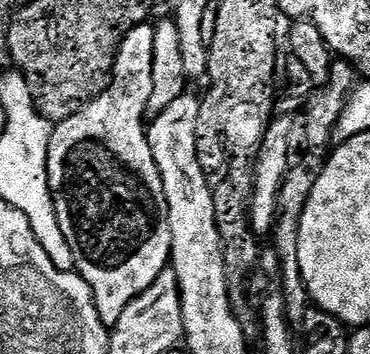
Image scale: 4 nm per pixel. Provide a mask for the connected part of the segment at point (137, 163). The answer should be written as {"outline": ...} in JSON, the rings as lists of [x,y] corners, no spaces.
{"outline":[[[151,23],[140,24],[134,30],[126,33],[123,42],[120,43],[120,52],[116,55],[116,66],[112,70],[112,78],[108,87],[99,96],[89,100],[79,112],[75,112],[70,118],[59,121],[53,127],[50,146],[48,147],[48,185],[52,191],[52,201],[58,218],[58,226],[62,230],[63,236],[66,237],[66,242],[70,242],[70,253],[73,255],[75,271],[79,272],[80,277],[90,286],[98,310],[98,318],[102,318],[105,326],[116,324],[118,318],[122,318],[122,310],[126,310],[126,306],[130,306],[130,302],[134,302],[134,298],[138,298],[138,294],[142,294],[142,290],[146,290],[150,286],[150,282],[154,282],[154,278],[158,278],[158,274],[162,274],[169,267],[172,255],[172,235],[170,234],[170,226],[166,222],[168,219],[168,203],[162,186],[162,174],[154,162],[154,154],[150,150],[146,131],[146,119],[144,120],[144,116],[146,117],[146,113],[149,111],[148,99],[151,96],[154,42],[155,27]]]}

